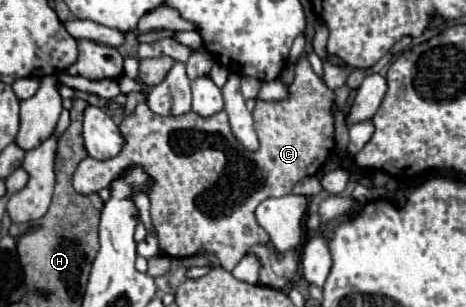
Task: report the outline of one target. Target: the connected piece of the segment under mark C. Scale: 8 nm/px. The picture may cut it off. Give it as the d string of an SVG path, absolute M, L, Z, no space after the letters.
M302 56L296 64L296 76L290 86L290 96L276 102L256 100L254 108L254 130L260 140L260 148L256 152L248 152L242 144L232 136L230 126L226 122L226 112L218 112L216 116L202 118L194 112L184 116L156 116L150 112L148 104L138 104L136 112L122 120L120 134L124 138L124 146L118 156L110 160L84 158L74 172L74 188L80 194L92 194L102 188L108 188L110 182L120 176L126 166L140 164L154 178L154 186L150 190L150 218L154 224L154 232L158 238L158 246L162 254L170 258L188 258L200 252L212 252L224 270L234 270L240 258L254 244L264 244L274 256L282 258L282 254L272 246L266 230L256 224L254 210L256 206L270 196L286 196L292 192L294 184L304 176L316 174L330 152L334 150L334 118L330 114L334 102L334 92L316 76L310 68L306 56Z

